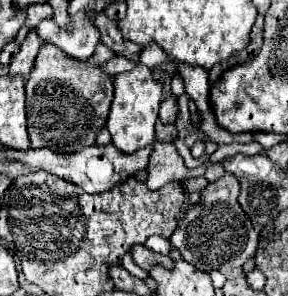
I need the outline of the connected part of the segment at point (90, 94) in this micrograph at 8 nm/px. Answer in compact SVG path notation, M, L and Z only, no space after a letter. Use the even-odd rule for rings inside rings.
M44 43L36 57L32 75L26 81L30 147L52 147L52 151L72 153L94 145L100 129L108 119L112 95L112 77L106 75L96 63L72 59L56 45Z

